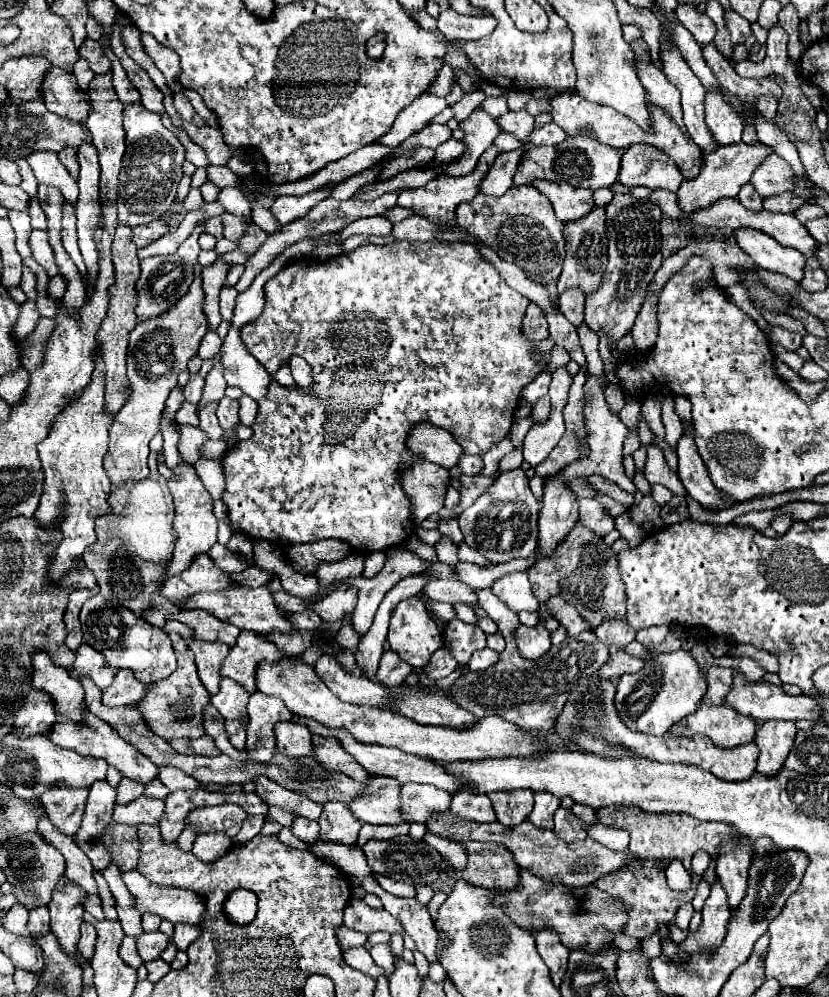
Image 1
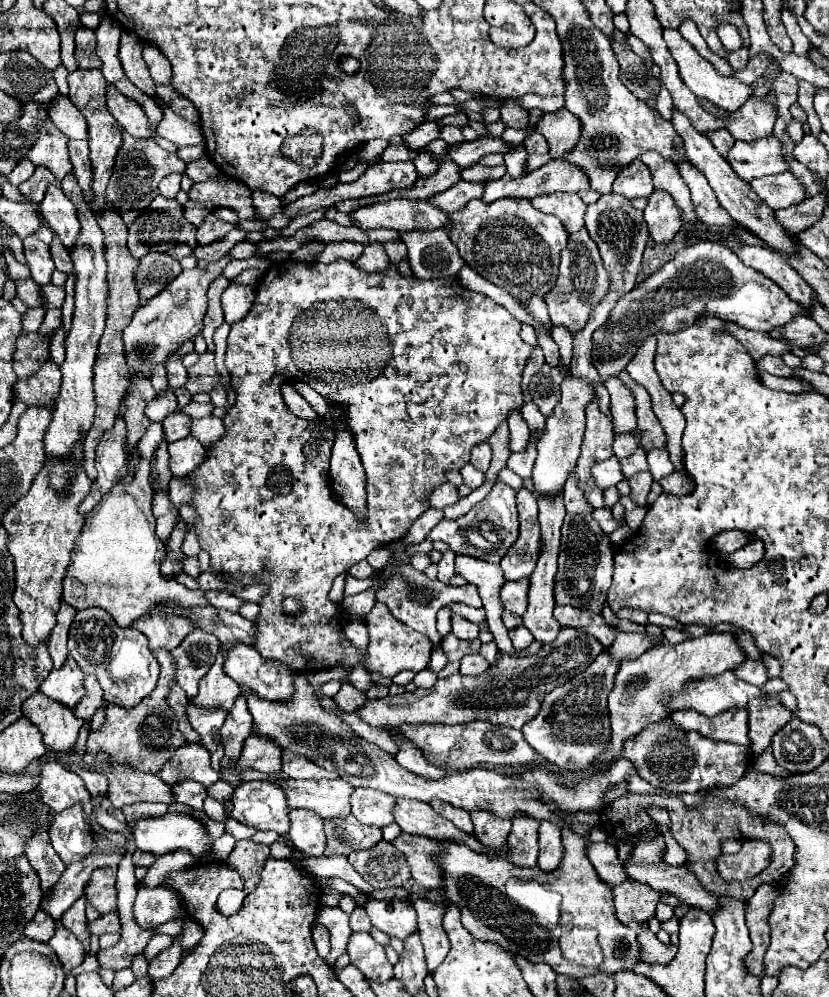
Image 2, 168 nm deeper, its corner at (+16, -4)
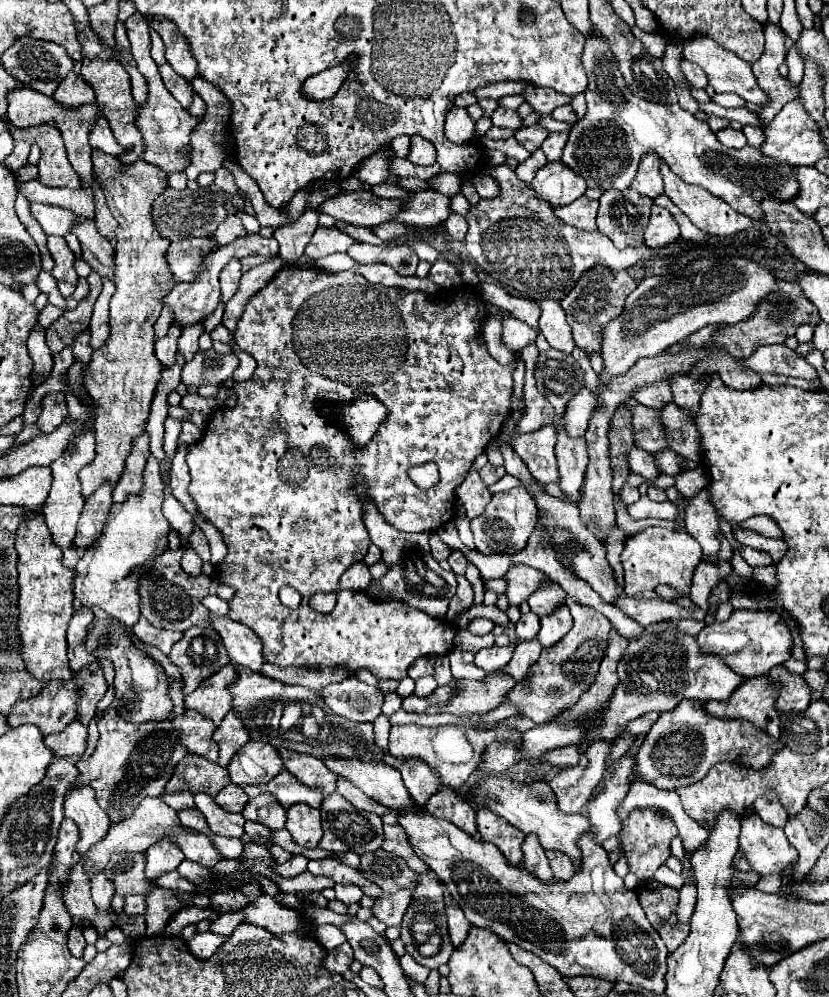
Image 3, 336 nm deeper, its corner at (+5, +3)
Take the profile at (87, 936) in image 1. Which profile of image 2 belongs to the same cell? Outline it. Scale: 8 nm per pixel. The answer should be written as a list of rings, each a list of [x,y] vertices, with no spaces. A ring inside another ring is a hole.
[[[62,924],[56,928],[56,934],[50,938],[48,944],[54,948],[54,952],[56,952],[60,964],[64,966],[66,972],[70,972],[72,968],[76,968],[76,966],[82,964],[84,952],[80,948],[80,942]]]

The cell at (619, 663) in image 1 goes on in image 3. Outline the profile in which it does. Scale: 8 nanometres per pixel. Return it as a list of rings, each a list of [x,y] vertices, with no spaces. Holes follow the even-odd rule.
[[[683,619],[683,621],[675,621],[675,625],[677,625],[677,629],[681,631],[681,633],[691,633],[693,637],[705,627],[705,623],[703,621],[693,621],[693,619]]]

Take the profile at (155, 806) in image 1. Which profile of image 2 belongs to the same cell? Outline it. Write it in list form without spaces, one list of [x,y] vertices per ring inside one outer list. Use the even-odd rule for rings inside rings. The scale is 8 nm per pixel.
[[[164,814],[158,818],[144,818],[132,830],[136,848],[152,856],[162,856],[176,850],[188,850],[202,856],[208,850],[206,828],[186,814]]]

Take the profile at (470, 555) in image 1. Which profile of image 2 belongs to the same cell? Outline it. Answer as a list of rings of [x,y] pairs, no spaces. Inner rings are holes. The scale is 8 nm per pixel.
[[[456,554],[456,574],[464,576],[470,584],[474,584],[478,588],[478,594],[484,600],[484,610],[488,616],[486,622],[492,630],[494,641],[503,653],[514,657],[525,657],[538,652],[540,646],[536,646],[536,642],[524,651],[516,651],[508,638],[508,630],[502,624],[504,606],[500,602],[500,590],[502,590],[506,578],[498,564],[490,564],[484,560],[476,560],[472,556]]]

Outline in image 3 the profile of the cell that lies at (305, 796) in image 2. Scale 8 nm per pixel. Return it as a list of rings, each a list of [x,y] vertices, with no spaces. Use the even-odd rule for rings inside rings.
[[[285,769],[279,775],[275,775],[269,783],[245,785],[243,789],[249,797],[257,797],[259,793],[265,791],[273,793],[285,809],[289,809],[295,803],[307,803],[311,807],[319,807],[319,801],[323,801],[323,793],[319,793],[319,789],[307,789],[307,785],[299,785],[299,781],[295,781],[295,777],[291,777],[291,773],[287,773]]]

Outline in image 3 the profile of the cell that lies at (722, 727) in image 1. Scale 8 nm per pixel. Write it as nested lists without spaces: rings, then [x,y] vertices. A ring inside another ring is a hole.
[[[761,675],[739,685],[729,701],[707,701],[705,711],[719,719],[751,721],[757,729],[771,733],[771,737],[779,737],[779,715],[773,707],[777,697],[775,691],[767,675]]]

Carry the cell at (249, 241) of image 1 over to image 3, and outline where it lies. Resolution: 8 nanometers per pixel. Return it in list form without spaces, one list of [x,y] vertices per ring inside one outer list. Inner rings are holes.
[[[237,211],[235,215],[239,215],[241,217],[241,221],[243,221],[243,225],[245,225],[245,229],[247,229],[247,233],[257,233],[259,231],[259,221],[253,217],[253,215],[249,215],[249,213],[245,213],[245,211]]]

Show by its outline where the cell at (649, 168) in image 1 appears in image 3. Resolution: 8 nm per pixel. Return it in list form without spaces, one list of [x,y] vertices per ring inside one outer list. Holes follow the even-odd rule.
[[[657,153],[643,155],[637,175],[631,183],[631,189],[639,191],[641,195],[645,195],[649,199],[655,199],[657,195],[661,195],[663,193],[663,179],[659,173],[659,161],[661,161],[661,157]]]

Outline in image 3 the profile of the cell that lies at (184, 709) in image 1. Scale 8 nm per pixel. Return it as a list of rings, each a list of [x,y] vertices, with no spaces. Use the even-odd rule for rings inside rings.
[[[109,707],[97,721],[101,733],[97,749],[89,759],[81,759],[77,763],[79,779],[75,785],[89,785],[97,791],[99,805],[111,817],[111,823],[131,817],[133,809],[145,797],[161,795],[175,765],[187,755],[187,749],[183,749],[183,745],[179,745],[179,737],[175,737],[171,721],[173,715],[169,721],[131,725],[131,721],[123,721],[123,717],[115,713],[115,707]]]

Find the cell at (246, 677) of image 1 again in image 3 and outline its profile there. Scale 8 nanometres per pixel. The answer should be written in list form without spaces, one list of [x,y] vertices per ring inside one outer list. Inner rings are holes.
[[[227,663],[219,673],[213,673],[199,689],[185,697],[185,707],[197,709],[219,723],[231,711],[231,693],[227,693],[231,681],[235,681],[235,665]]]

